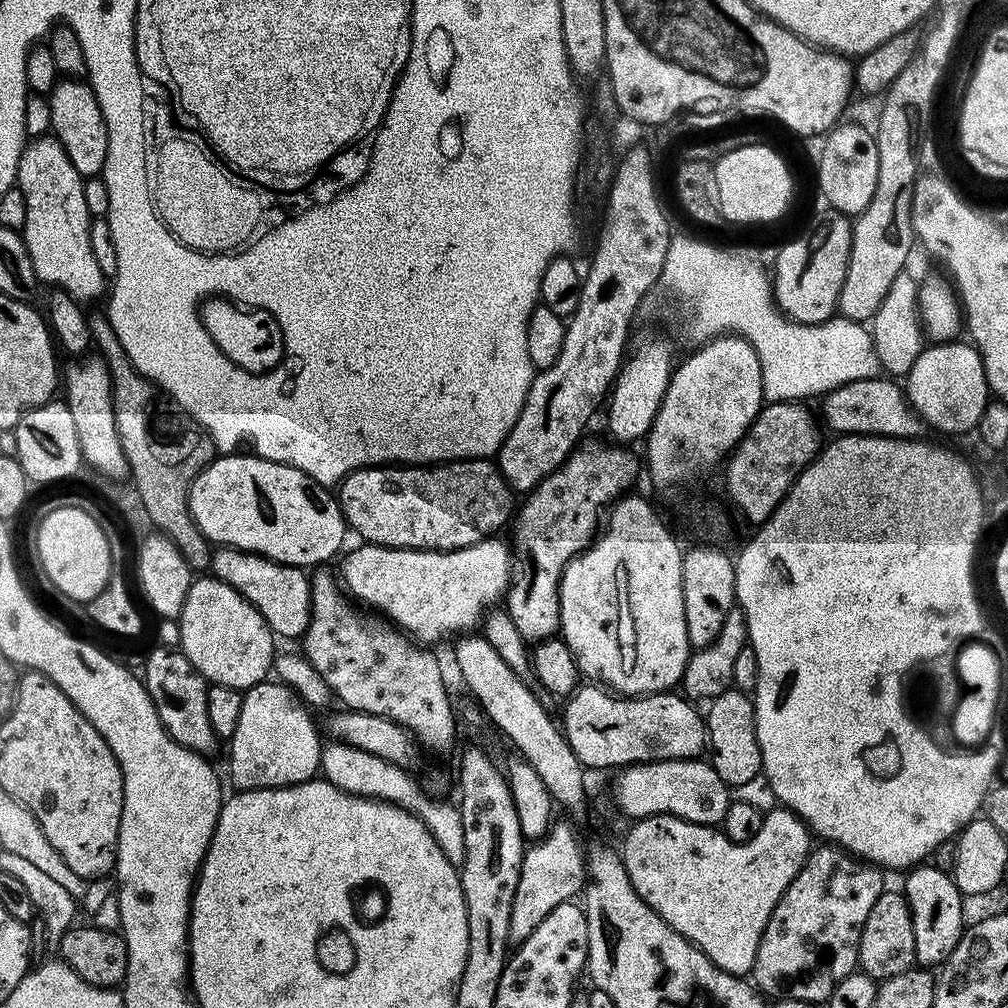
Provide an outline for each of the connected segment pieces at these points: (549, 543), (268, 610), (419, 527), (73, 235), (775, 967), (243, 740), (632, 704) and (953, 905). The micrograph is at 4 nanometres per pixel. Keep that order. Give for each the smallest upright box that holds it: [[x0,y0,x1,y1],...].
[[506,440,642,642],[210,547,312,640],[338,459,514,552],[15,134,106,302],[750,846,886,1006],[228,680,322,791],[562,682,708,770],[902,862,966,966]]

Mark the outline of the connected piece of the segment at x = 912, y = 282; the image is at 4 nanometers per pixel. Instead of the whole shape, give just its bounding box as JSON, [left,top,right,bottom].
[870,274,926,378]

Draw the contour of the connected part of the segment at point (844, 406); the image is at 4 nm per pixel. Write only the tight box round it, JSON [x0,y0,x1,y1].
[818,378,926,440]

